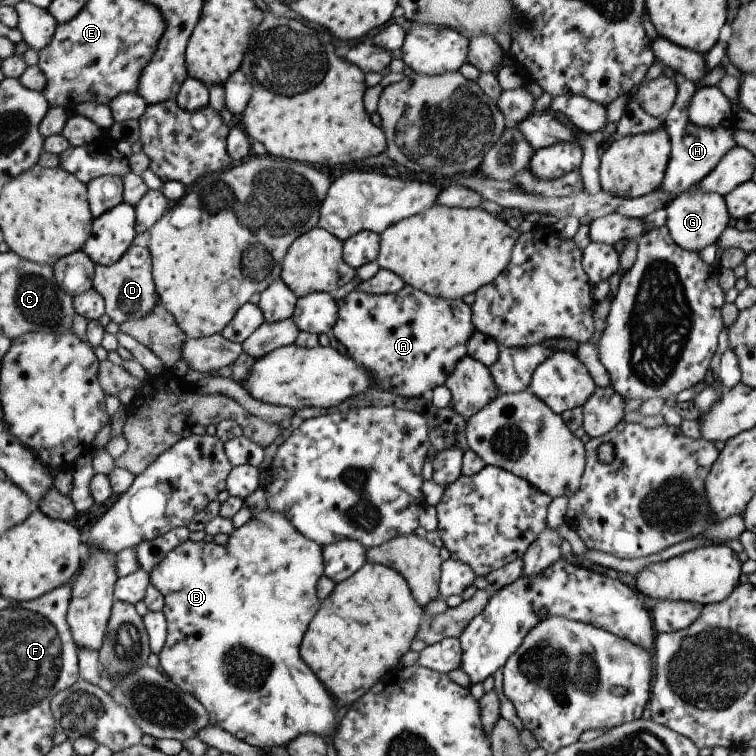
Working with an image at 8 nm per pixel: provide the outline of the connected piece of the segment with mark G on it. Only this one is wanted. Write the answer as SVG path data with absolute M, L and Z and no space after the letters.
M693 190L685 191L677 195L669 204L664 206L666 212L665 226L670 237L677 246L683 250L698 253L709 244L716 244L716 240L725 230L729 222L729 213L726 209L724 198L717 193L706 193Z

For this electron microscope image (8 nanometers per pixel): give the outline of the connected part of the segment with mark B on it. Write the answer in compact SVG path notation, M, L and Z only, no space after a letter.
M266 506L260 510L260 513L254 514L245 524L234 528L228 534L224 545L216 544L213 541L205 542L203 539L195 542L187 539L165 554L148 572L149 585L154 586L164 600L161 612L166 620L166 637L161 650L157 653L158 667L171 679L174 685L192 694L193 698L199 701L199 704L208 712L211 725L228 732L240 741L262 749L283 747L292 741L292 738L305 733L316 734L321 736L323 740L326 734L332 734L332 738L334 737L339 722L335 720L334 714L337 710L337 704L329 696L319 679L311 672L311 669L301 660L298 653L307 625L320 605L320 600L316 595L316 586L319 577L323 575L323 569L322 548L316 542L310 541L297 532L297 529L290 524L284 514Z

